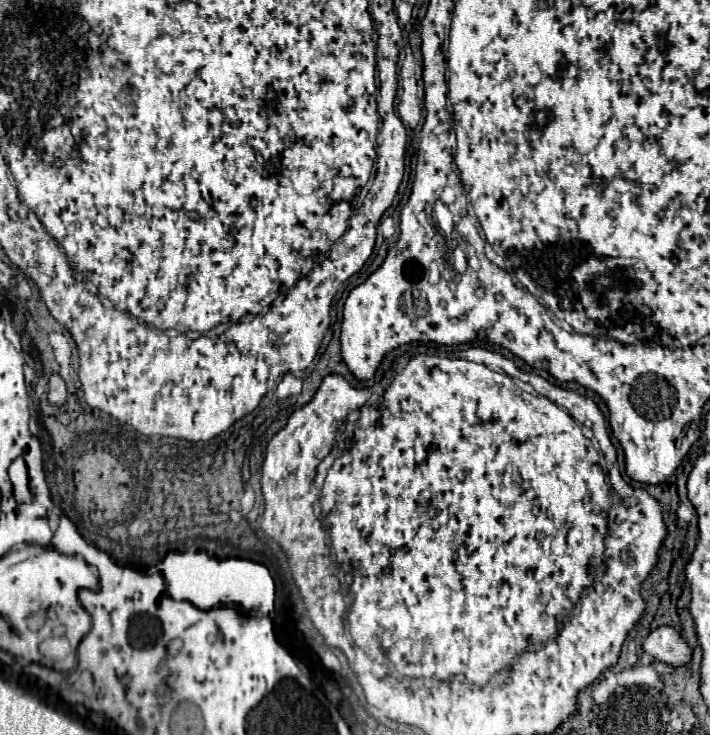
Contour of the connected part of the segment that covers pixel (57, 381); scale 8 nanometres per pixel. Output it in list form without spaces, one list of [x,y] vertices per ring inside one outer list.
[[[54,374],[54,376],[50,378],[48,400],[50,400],[52,404],[62,404],[62,402],[66,400],[66,384],[64,384],[64,380],[62,380],[58,374]]]

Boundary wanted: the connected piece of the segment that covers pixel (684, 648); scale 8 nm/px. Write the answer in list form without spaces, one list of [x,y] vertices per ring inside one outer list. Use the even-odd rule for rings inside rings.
[[[660,626],[660,628],[652,630],[646,636],[642,648],[644,648],[644,654],[650,654],[658,662],[686,664],[690,660],[688,644],[670,626]]]

